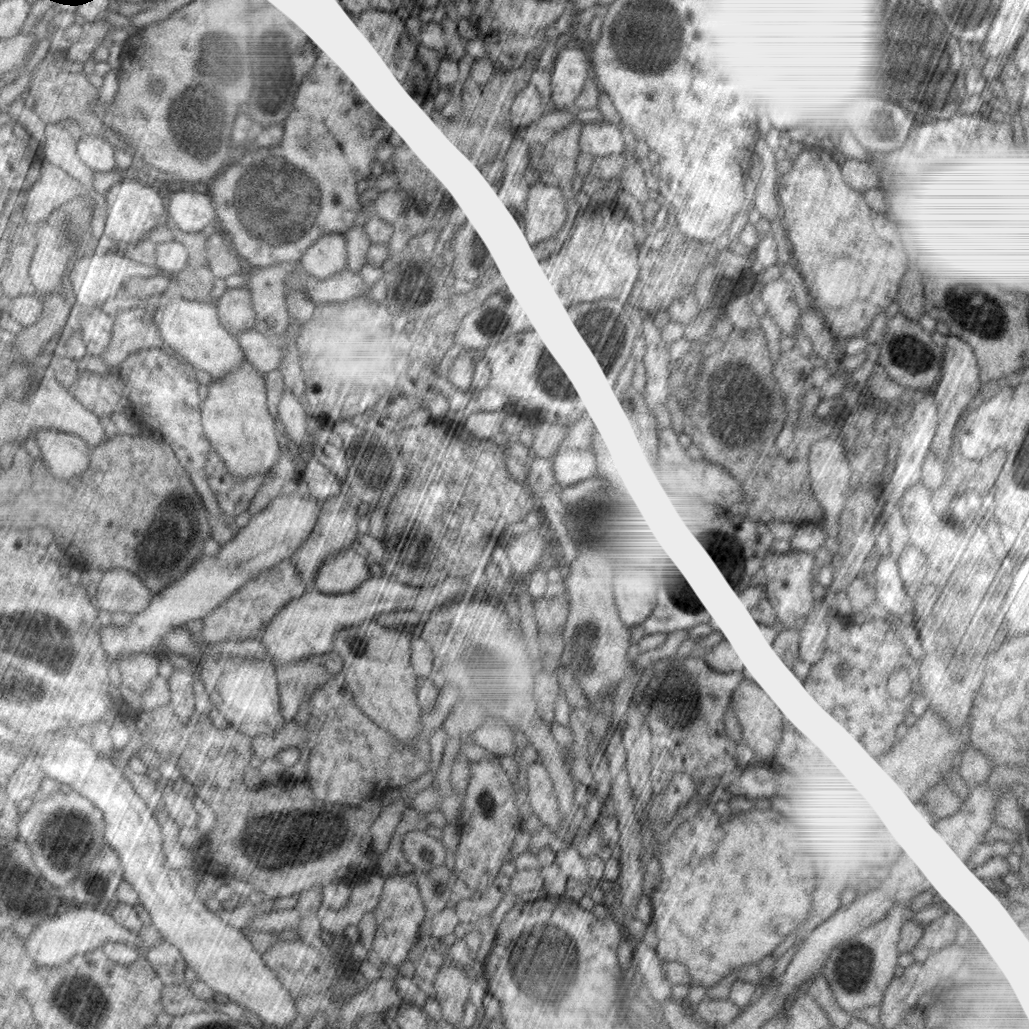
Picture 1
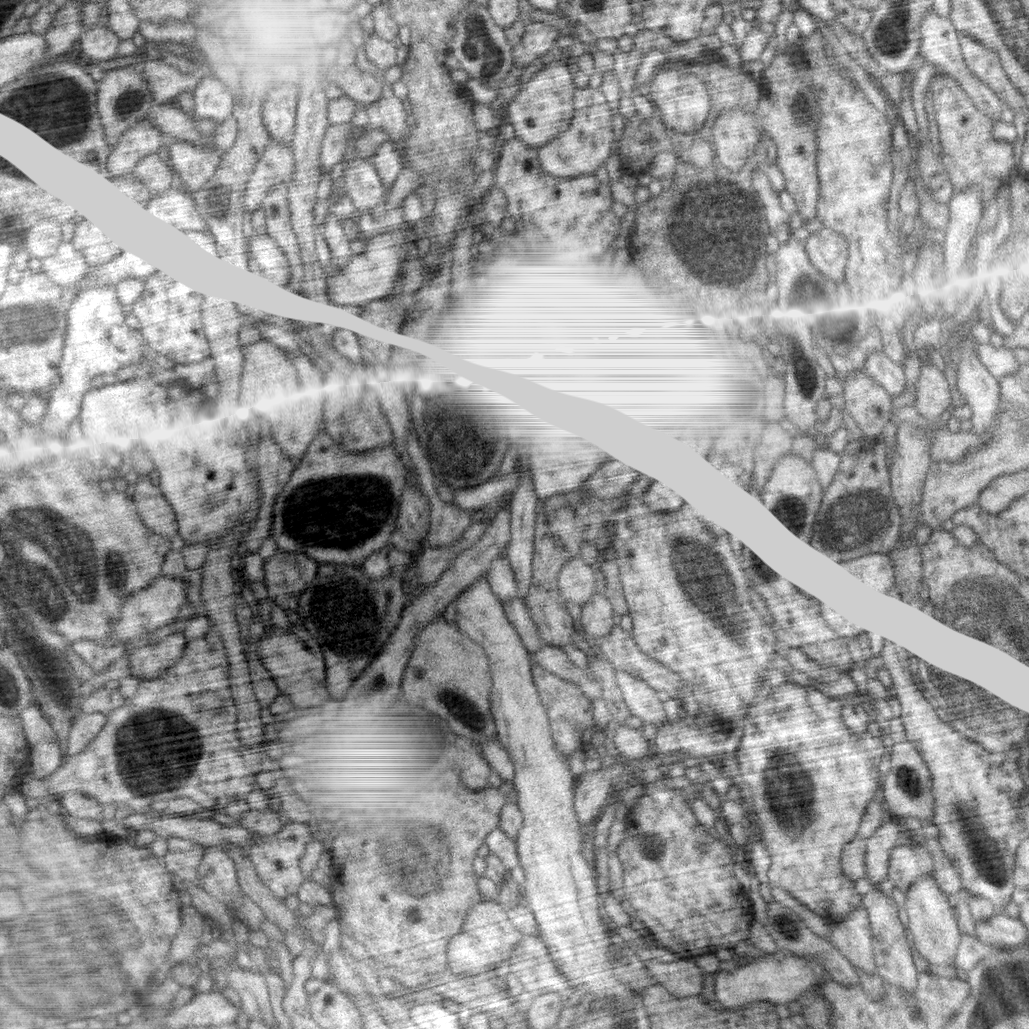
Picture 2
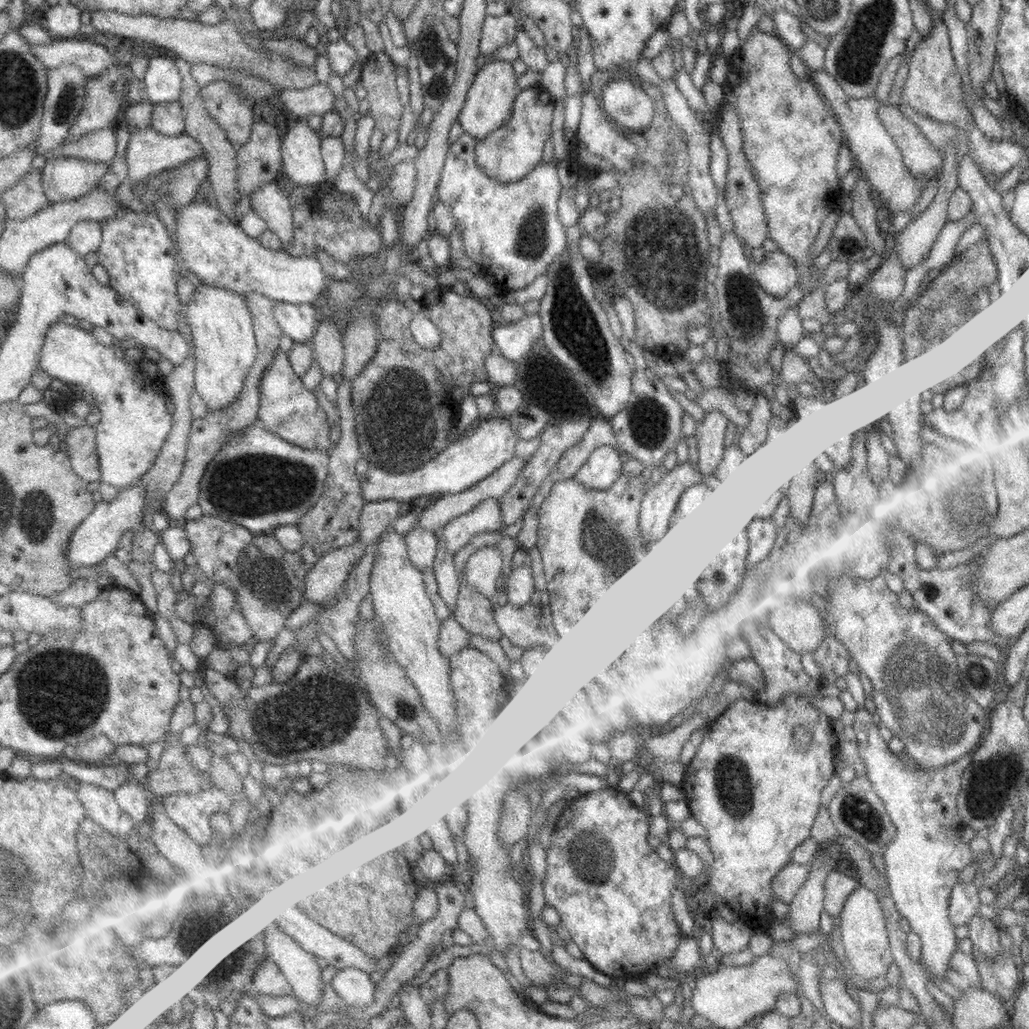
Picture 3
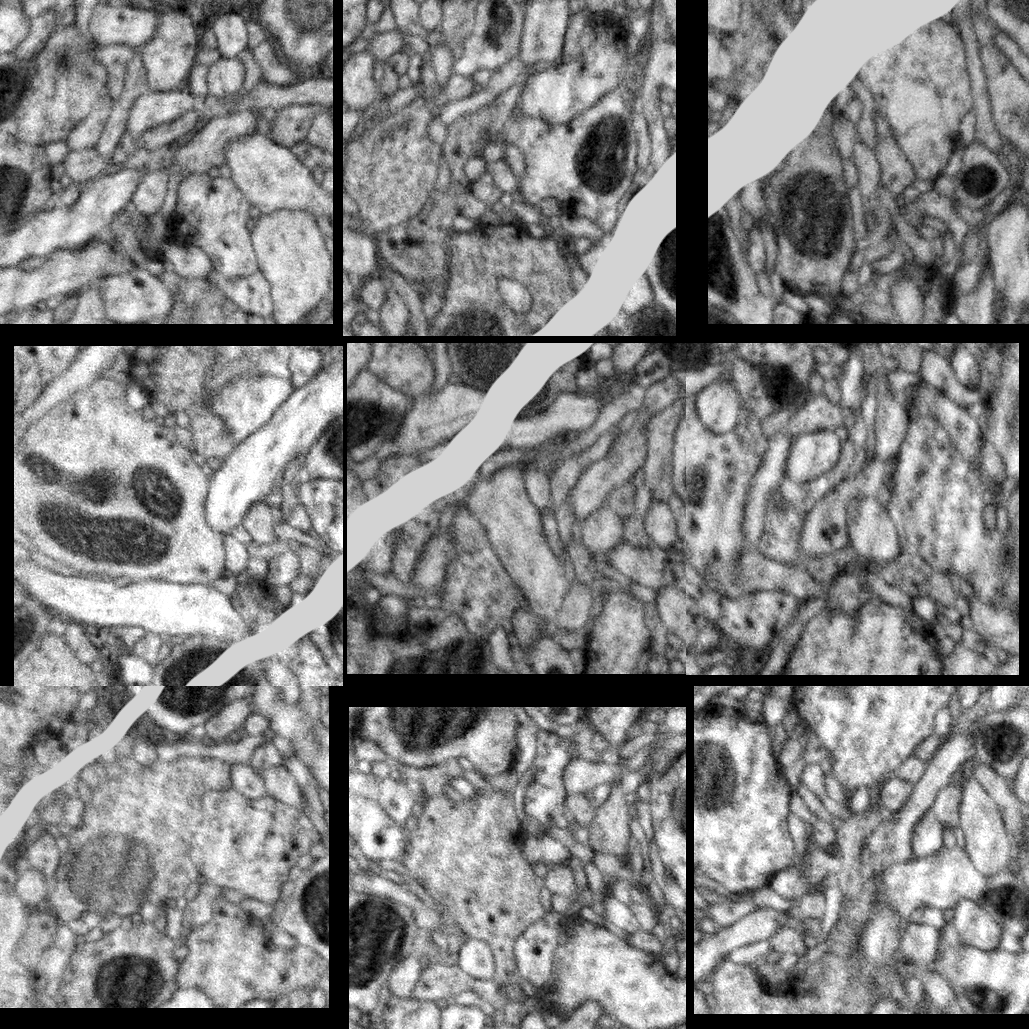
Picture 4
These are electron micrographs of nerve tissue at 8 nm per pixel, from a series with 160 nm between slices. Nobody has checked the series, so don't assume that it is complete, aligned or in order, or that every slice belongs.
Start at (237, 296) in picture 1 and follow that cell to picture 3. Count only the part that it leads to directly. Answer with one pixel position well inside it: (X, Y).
(261, 160)

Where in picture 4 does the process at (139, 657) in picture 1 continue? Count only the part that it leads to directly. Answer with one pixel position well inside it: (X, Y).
(259, 523)

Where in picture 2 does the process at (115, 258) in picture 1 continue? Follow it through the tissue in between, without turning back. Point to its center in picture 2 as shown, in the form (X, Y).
(158, 177)

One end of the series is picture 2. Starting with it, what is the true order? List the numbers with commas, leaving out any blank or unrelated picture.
2, 3, 4, 1

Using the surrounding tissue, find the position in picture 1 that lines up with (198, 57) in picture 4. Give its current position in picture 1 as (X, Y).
(156, 229)

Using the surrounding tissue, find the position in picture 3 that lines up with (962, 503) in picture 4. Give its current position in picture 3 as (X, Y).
(879, 591)

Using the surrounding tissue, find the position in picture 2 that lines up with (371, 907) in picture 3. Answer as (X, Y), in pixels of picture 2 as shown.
(434, 930)

